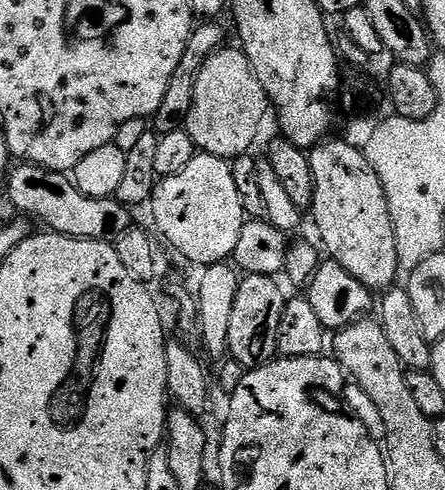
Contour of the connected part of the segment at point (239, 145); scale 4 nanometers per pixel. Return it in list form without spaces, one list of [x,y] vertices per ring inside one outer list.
[[[240,48],[229,49],[216,50],[197,74],[191,112],[187,112],[183,127],[200,153],[226,160],[235,159],[254,149],[253,141],[261,130],[265,109],[268,111],[271,106],[245,51]]]

